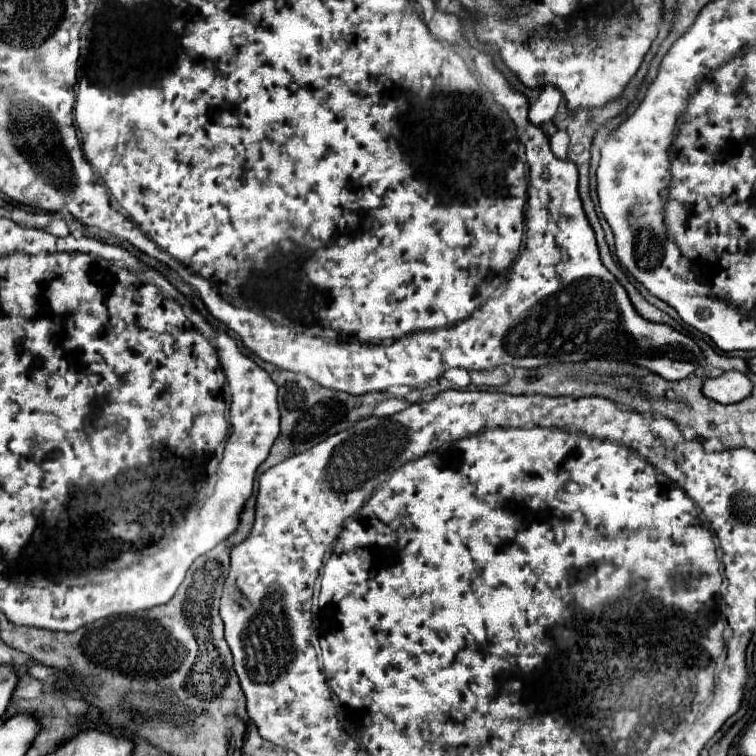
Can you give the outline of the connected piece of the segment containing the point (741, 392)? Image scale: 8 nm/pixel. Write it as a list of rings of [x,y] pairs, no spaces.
[[[723,372],[717,378],[709,378],[703,382],[703,394],[711,400],[717,400],[721,404],[735,404],[753,392],[753,382],[747,374],[741,372]]]

